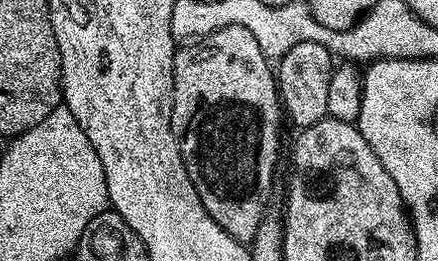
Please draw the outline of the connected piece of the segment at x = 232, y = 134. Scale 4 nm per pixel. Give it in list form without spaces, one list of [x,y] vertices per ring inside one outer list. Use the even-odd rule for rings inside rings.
[[[241,25],[218,27],[213,34],[204,35],[202,39],[183,45],[175,52],[175,84],[173,85],[173,109],[171,110],[171,131],[175,134],[177,145],[181,149],[181,157],[185,161],[185,169],[189,173],[189,181],[197,189],[197,197],[201,197],[201,205],[239,243],[247,245],[257,233],[257,225],[261,225],[264,215],[268,214],[267,202],[271,199],[271,186],[275,183],[275,166],[279,163],[279,115],[281,119],[281,104],[279,101],[279,88],[277,75],[267,56],[261,53],[261,45],[253,38],[253,33]]]

